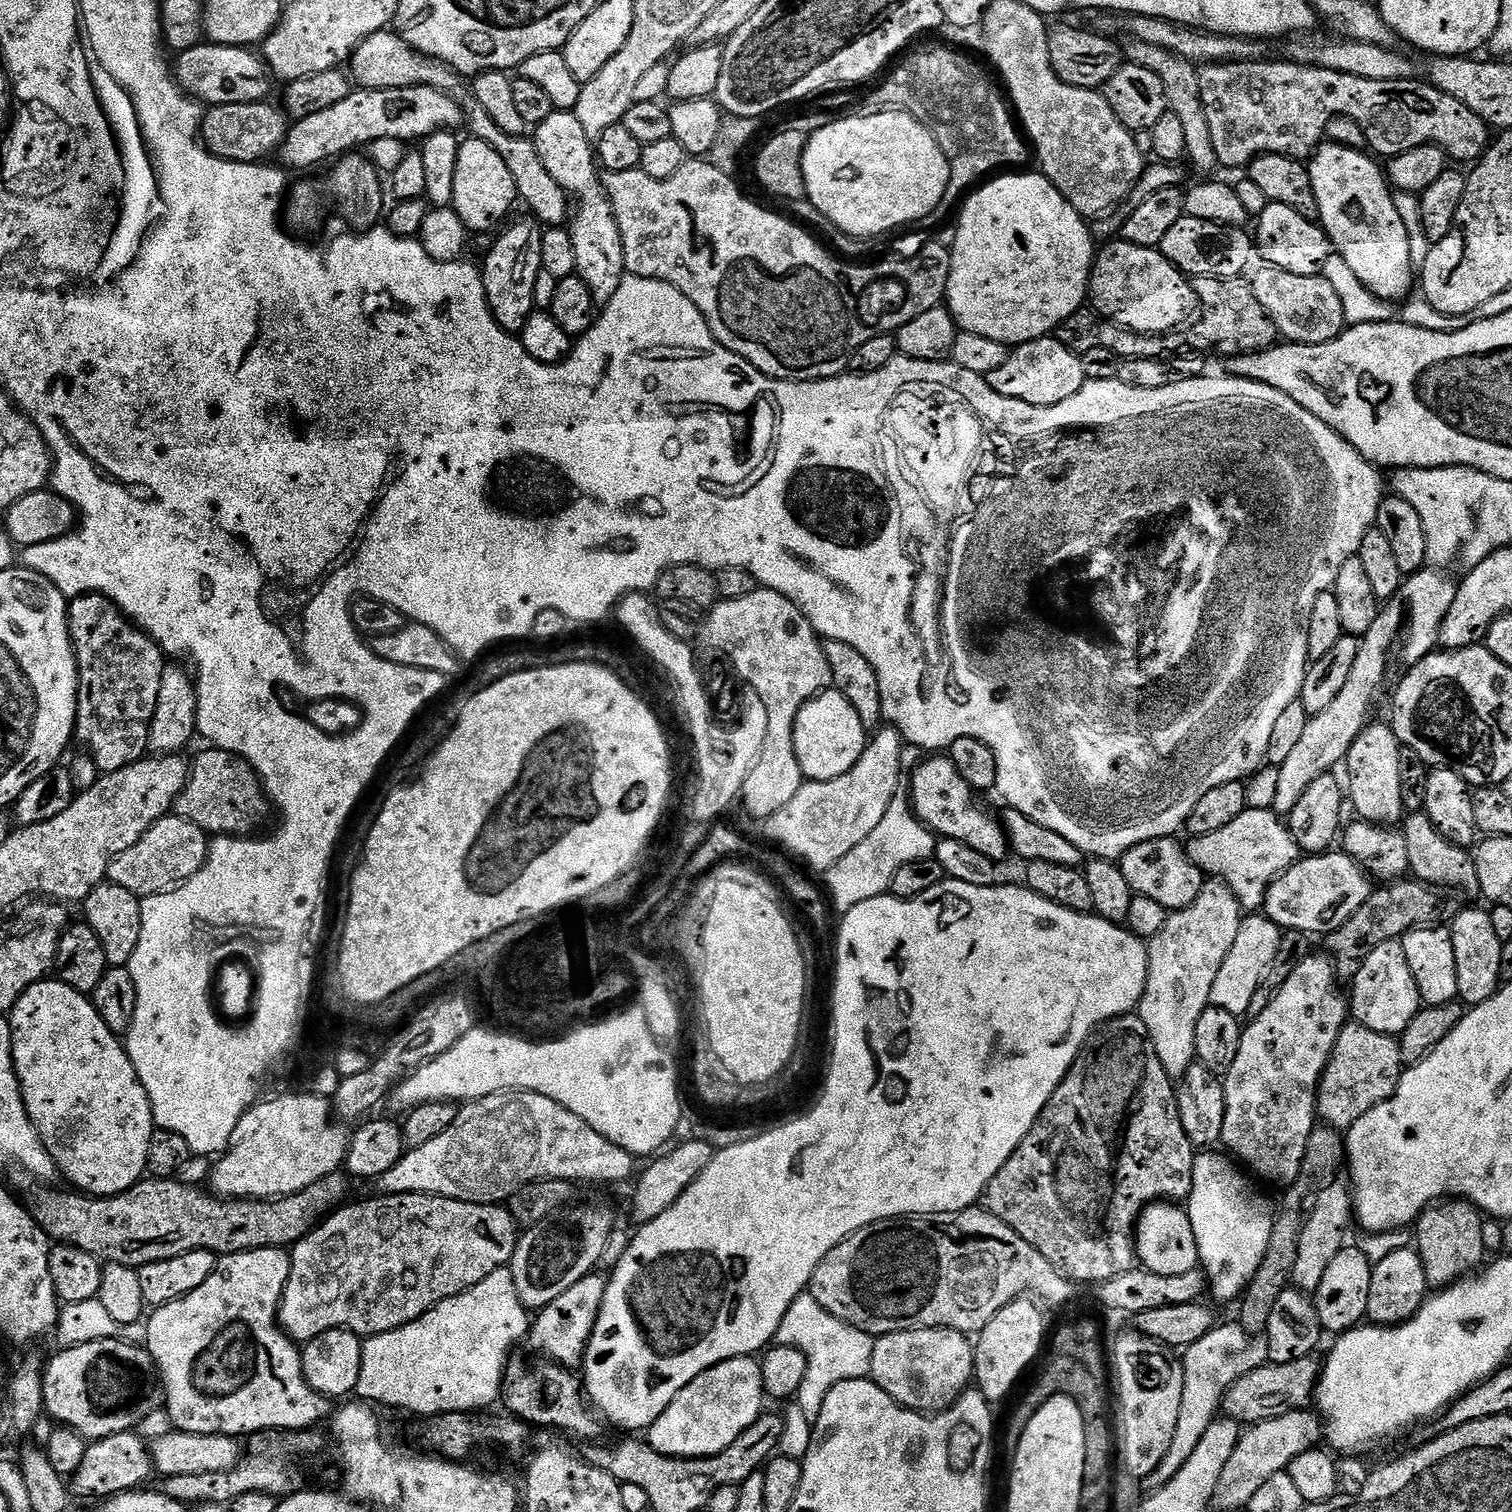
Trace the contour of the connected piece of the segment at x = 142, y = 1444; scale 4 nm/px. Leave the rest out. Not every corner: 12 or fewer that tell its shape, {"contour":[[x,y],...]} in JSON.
{"contour":[[133,1430],[91,1441],[73,1497],[104,1502],[154,1476]]}

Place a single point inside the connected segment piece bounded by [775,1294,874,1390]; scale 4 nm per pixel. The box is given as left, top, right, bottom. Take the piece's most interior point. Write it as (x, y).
(835, 1352)

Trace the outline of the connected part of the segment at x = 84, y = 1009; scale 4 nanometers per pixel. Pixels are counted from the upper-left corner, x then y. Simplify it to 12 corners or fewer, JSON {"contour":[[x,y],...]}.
{"contour":[[31,984],[12,1061],[57,1173],[145,1179],[150,1098],[85,993]]}

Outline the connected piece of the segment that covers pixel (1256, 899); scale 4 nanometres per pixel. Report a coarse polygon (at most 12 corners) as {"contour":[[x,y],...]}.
{"contour":[[1249,806],[1191,837],[1190,862],[1263,909],[1302,856],[1275,811]]}

